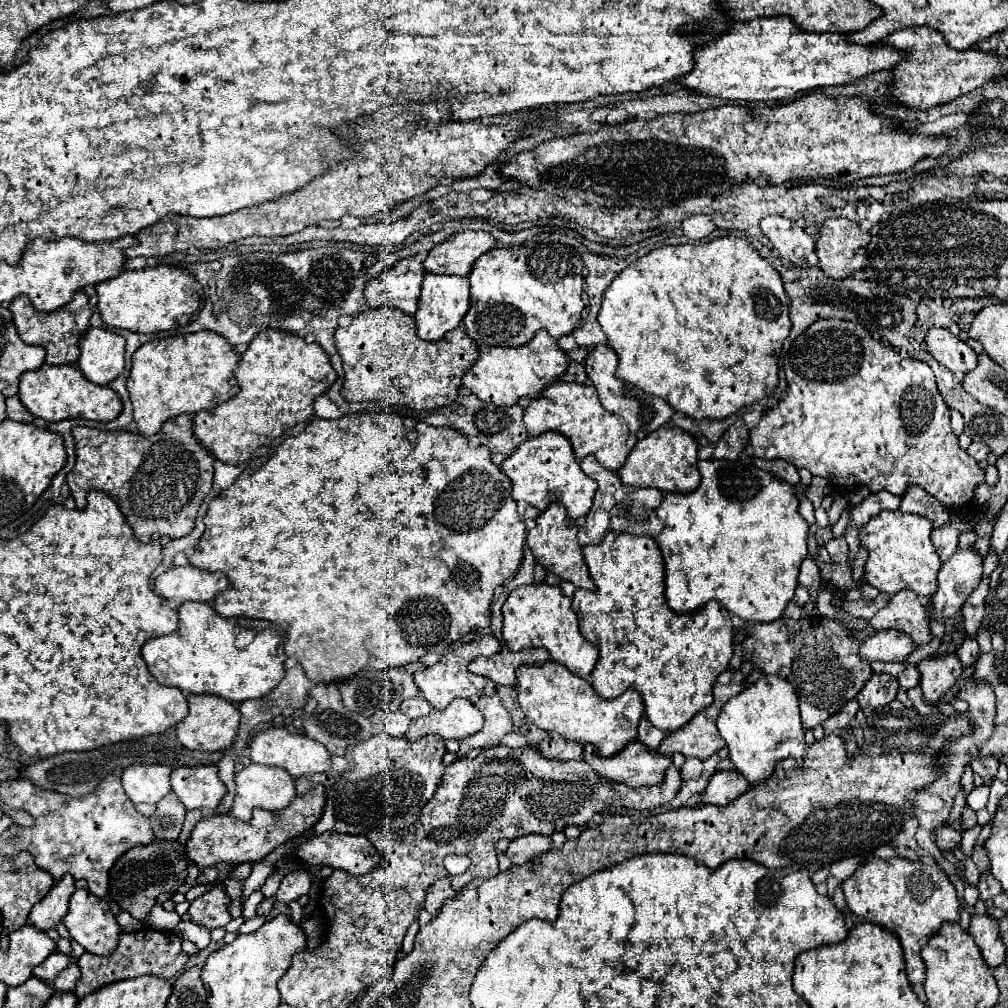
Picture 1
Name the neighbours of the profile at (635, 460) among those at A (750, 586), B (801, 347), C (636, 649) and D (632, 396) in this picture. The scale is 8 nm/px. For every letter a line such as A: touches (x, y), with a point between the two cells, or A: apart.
A: touches (692, 490)
B: apart
C: apart
D: touches (655, 429)

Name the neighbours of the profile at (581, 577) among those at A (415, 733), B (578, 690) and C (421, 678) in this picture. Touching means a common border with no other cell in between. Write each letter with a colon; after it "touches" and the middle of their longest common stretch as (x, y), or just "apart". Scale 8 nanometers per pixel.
A: apart
B: apart
C: apart

